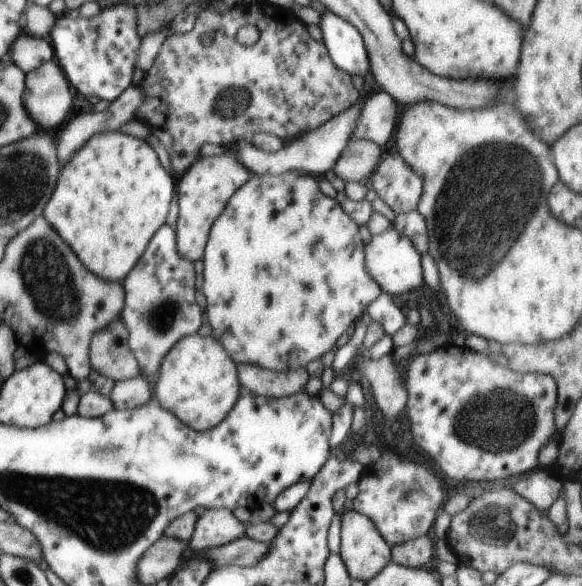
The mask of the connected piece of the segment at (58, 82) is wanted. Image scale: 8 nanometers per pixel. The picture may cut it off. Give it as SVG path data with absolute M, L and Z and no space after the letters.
M56 60L42 63L25 75L22 105L44 132L60 125L72 107L70 84Z

